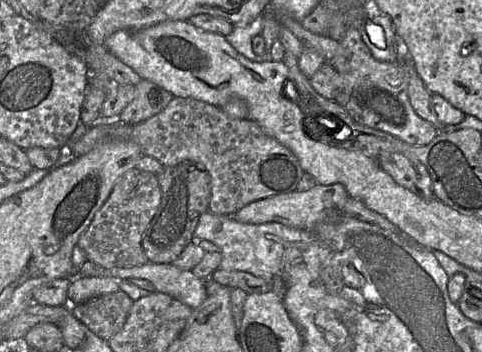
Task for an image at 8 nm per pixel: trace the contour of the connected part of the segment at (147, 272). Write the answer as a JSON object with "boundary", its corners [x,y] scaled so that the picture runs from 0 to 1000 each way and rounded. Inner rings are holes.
{"boundary":[[[305,747],[301,753],[268,761],[239,759],[222,764],[214,784],[195,787],[228,787],[247,798],[274,790],[303,793],[320,813],[324,830],[349,835],[398,878],[415,869],[432,841],[425,795],[409,787],[396,767],[376,764],[363,753],[355,753],[355,747]]]}

